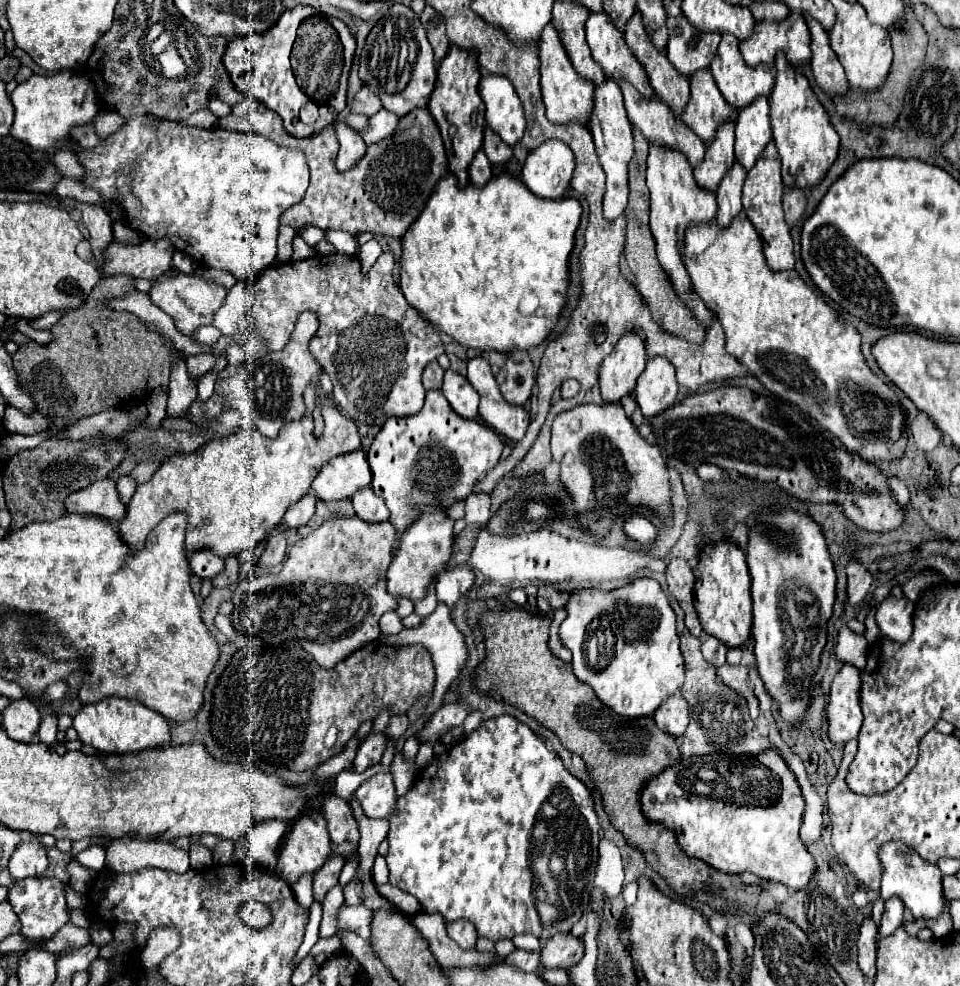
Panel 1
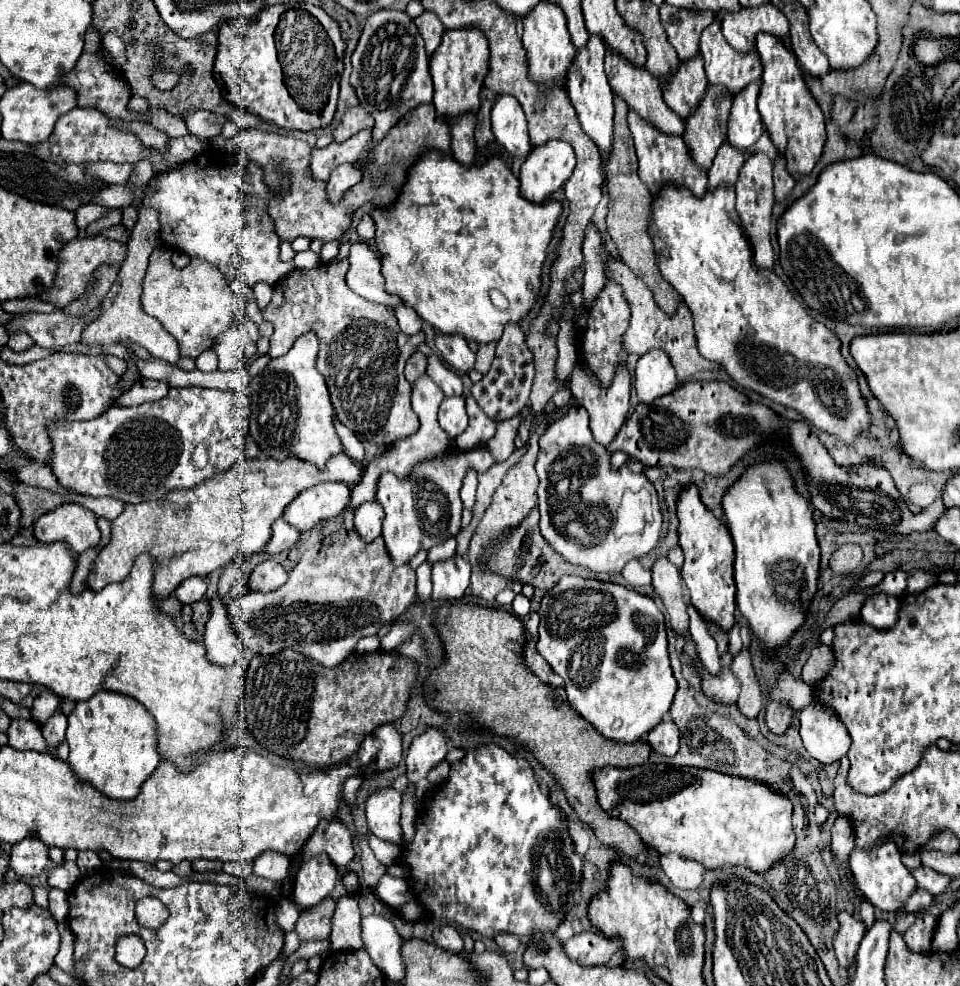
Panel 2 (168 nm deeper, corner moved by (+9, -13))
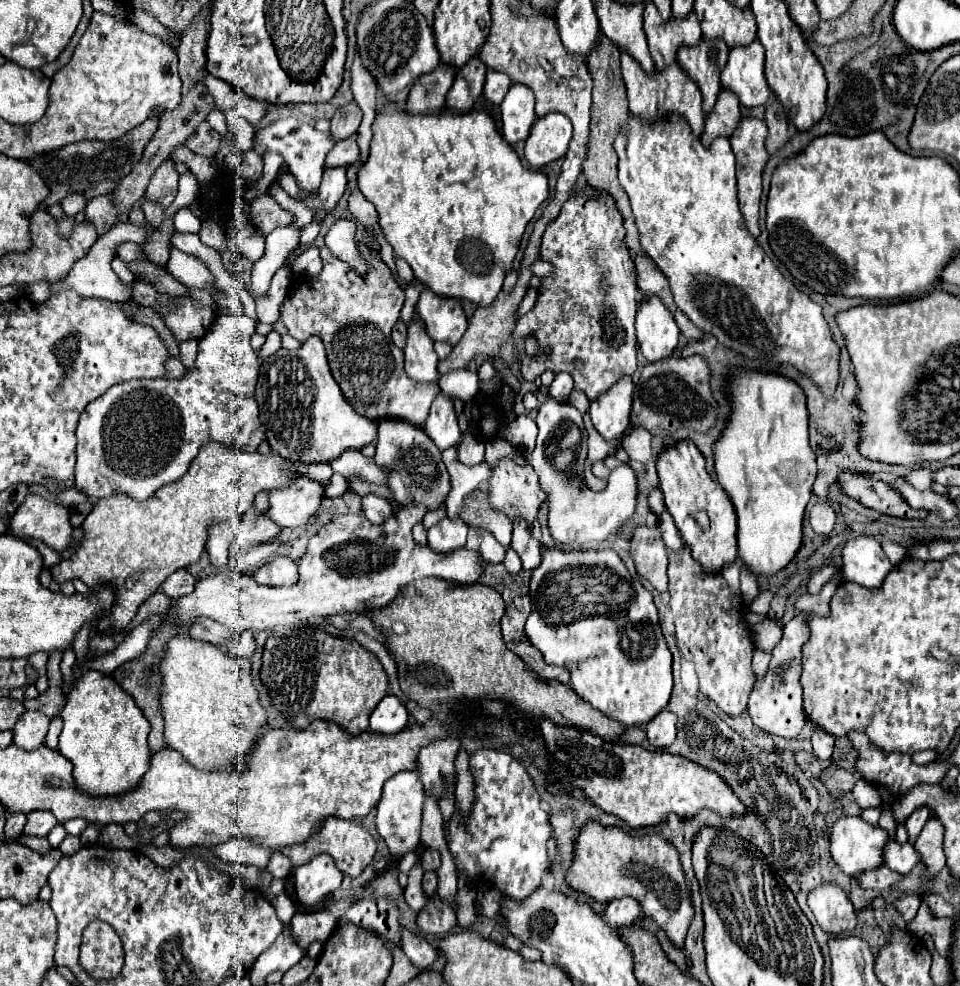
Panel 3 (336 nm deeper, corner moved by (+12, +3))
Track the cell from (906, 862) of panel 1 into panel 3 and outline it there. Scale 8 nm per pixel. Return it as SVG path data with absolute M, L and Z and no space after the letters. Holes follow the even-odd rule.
M859 816L837 818L831 834L831 858L837 866L855 876L867 868L877 868L883 864L883 846L889 842L889 836L883 828L863 822Z

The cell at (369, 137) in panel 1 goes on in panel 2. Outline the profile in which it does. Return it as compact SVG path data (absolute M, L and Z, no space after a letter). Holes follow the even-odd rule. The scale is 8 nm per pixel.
M360 130L356 136L348 138L346 142L332 142L326 148L314 148L310 168L316 180L328 180L330 172L344 162L358 164L362 156L368 152L372 140L374 140L372 130Z

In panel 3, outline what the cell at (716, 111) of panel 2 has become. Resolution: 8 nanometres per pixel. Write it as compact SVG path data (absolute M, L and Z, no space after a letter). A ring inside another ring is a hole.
M701 38L695 46L681 46L677 52L677 62L681 68L699 84L703 94L703 110L711 108L715 96L721 90L721 72L727 64L729 46L723 40Z

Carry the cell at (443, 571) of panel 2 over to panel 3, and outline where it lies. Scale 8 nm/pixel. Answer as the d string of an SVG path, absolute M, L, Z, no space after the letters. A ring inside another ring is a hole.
M443 518L427 530L427 544L435 552L453 552L465 546L469 526L461 518Z

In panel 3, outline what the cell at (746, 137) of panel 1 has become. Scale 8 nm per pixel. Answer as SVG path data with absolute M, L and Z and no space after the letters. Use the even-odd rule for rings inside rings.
M759 40L741 48L731 48L729 60L721 72L723 88L735 92L743 106L765 104L771 96L771 88L765 80L763 64L765 50Z

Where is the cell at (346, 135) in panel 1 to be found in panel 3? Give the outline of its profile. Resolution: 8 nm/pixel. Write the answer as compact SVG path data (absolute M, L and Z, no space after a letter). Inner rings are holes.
M327 168L323 174L321 190L319 190L319 198L323 202L325 214L317 214L315 216L317 222L323 222L335 210L345 188L347 188L347 168Z

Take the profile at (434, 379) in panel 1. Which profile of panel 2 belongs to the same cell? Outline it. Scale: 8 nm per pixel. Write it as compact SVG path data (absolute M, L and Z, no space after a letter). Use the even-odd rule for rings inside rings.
M422 352L414 354L414 356L408 360L408 364L406 364L406 380L408 380L410 384L414 384L420 376L426 374L426 366L428 366L426 356L424 356Z

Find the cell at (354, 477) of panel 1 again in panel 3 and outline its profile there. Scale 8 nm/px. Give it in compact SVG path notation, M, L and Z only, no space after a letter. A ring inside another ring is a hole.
M297 478L289 486L269 494L265 516L279 528L295 528L307 524L323 500L323 484L309 478Z

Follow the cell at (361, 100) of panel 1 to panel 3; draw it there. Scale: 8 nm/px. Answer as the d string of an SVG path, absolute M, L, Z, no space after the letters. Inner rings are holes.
M349 102L343 108L339 108L339 112L335 112L335 116L331 120L331 138L335 142L341 142L341 140L357 134L361 116L363 116L363 112L355 102Z

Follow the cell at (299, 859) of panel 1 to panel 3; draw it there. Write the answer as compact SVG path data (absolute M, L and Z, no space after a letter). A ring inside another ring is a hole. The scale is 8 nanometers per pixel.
M319 854L305 866L295 868L295 890L303 906L317 906L341 886L343 874L327 854Z

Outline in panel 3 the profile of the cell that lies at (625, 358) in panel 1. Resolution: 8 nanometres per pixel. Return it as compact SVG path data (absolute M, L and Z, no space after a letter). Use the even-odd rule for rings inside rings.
M619 380L619 384L615 384L607 396L591 402L589 414L593 426L605 440L619 440L629 428L633 388L633 380Z

